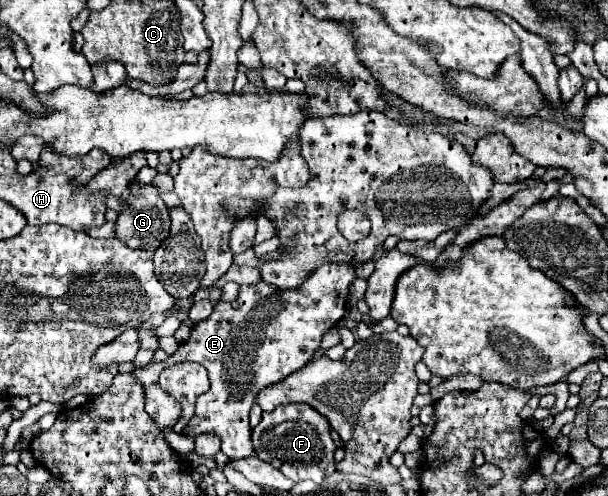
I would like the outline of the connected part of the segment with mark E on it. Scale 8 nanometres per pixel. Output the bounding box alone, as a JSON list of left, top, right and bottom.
[132,263,356,459]

